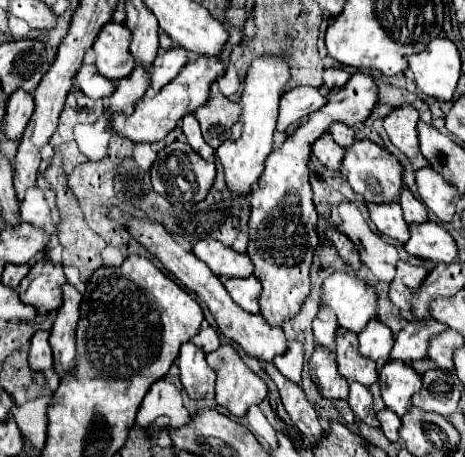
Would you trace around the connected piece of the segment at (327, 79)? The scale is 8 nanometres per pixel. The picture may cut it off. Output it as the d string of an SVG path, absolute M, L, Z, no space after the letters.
M328 68L324 70L324 84L332 90L338 86L344 86L344 82L350 78L348 72L344 72L342 68Z

